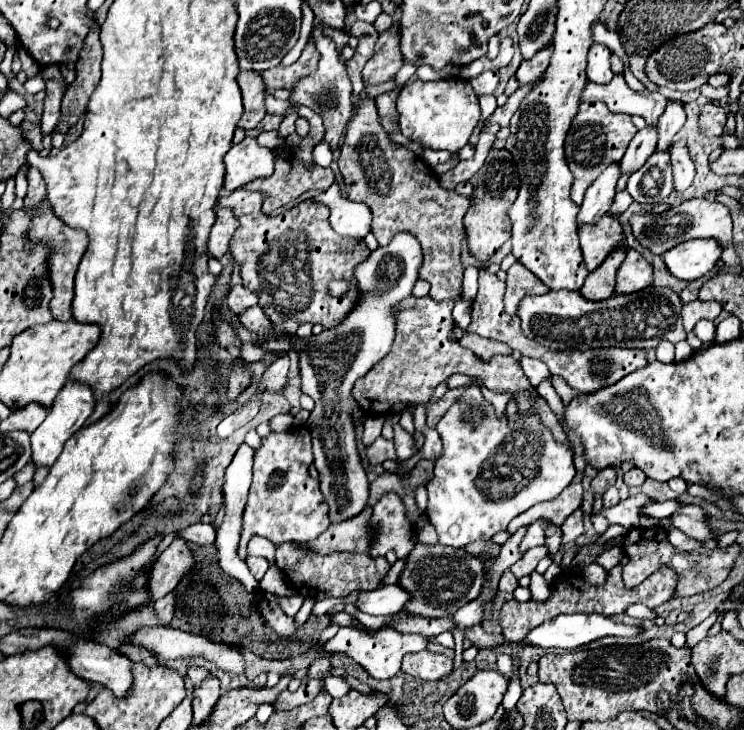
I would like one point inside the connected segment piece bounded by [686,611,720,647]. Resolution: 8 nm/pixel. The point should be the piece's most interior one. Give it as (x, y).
(694, 635)

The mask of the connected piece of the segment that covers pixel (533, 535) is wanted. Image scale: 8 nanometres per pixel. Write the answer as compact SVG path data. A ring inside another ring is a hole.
M538 520L538 522L528 526L526 536L520 542L520 552L526 552L526 550L530 550L534 546L544 544L544 528L546 528L546 524L550 524L550 522L548 520Z

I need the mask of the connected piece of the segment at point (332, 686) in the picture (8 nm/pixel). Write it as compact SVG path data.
M326 676L326 692L332 696L332 698L342 698L348 694L348 684L344 684L340 678L332 678L332 676Z

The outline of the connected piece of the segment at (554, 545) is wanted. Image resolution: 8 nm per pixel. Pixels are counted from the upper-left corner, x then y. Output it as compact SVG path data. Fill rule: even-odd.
M548 526L546 528L546 546L550 550L550 554L554 554L553 562L561 565L562 553L560 552L560 544L562 544L562 530L558 526Z

